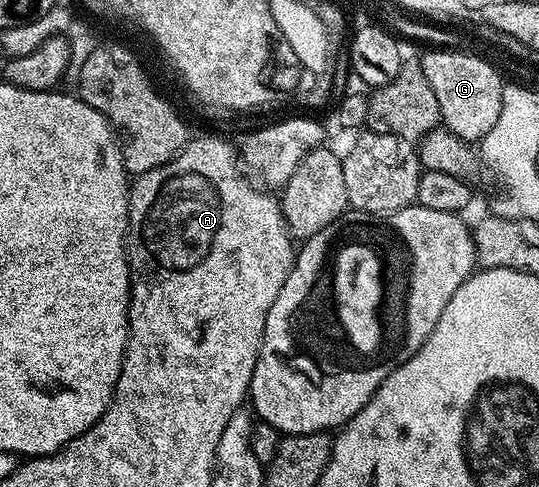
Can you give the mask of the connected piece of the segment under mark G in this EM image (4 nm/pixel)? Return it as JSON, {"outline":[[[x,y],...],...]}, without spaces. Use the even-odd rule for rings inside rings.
{"outline":[[[429,49],[421,56],[425,81],[437,93],[439,118],[442,126],[457,137],[481,141],[497,125],[501,113],[501,93],[505,86],[500,68],[479,56],[458,49]],[[501,75],[501,76],[499,76]]]}

